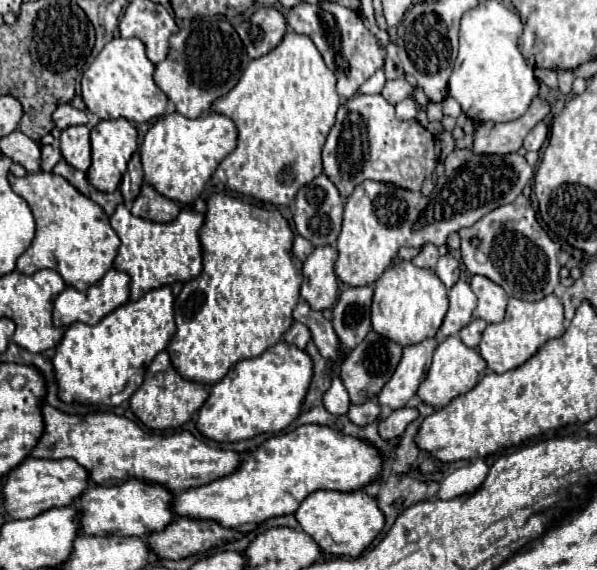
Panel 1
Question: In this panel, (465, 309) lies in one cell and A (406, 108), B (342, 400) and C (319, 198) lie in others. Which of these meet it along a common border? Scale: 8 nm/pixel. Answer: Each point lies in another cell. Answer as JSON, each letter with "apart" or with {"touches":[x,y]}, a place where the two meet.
{"A":"apart","B":"apart","C":"apart"}

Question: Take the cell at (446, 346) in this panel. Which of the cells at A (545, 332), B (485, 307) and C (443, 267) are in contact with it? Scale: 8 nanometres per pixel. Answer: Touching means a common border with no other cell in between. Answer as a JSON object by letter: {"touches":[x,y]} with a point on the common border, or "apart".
{"A":{"touches":[482,359]},"B":"apart","C":"apart"}

